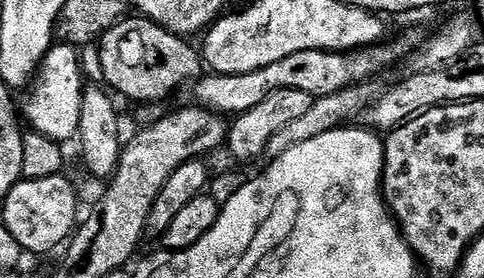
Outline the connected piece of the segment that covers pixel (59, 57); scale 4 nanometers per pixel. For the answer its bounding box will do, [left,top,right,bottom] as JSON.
[28,44,85,142]

